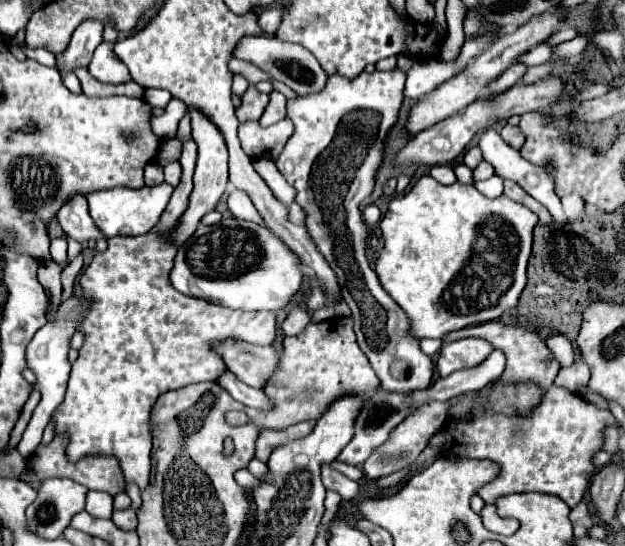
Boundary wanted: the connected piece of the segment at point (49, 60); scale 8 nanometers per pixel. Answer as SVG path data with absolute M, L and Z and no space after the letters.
M24 47L24 53L26 53L26 57L30 57L30 59L38 59L38 63L42 63L42 65L46 65L46 67L56 67L54 65L54 61L56 61L56 57L50 53L50 51L46 51L46 49L26 49Z

